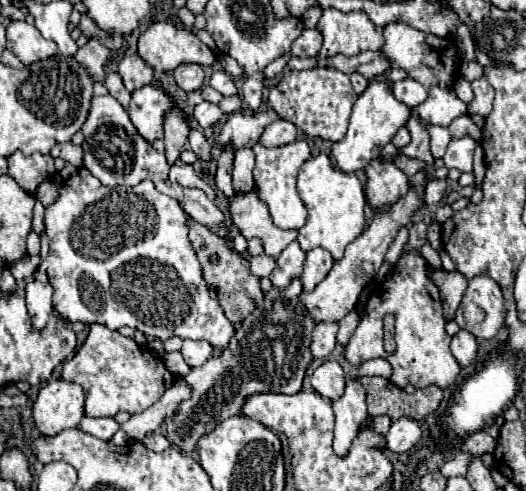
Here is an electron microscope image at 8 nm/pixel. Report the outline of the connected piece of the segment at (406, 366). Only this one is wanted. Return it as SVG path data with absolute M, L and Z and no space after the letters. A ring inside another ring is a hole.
M415 223L409 227L409 243L407 243L405 255L397 261L395 273L385 283L381 283L381 287L369 297L361 323L357 325L349 343L345 345L347 363L365 363L377 357L387 359L393 365L391 381L401 389L405 385L413 385L417 389L423 389L429 385L447 389L455 383L461 371L459 363L455 361L449 349L451 335L447 335L445 331L445 317L441 309L439 289L429 277L427 261L415 255L415 249L427 243L425 235L427 235L425 223ZM387 313L395 315L396 349L393 355L385 353L383 349L383 317Z

